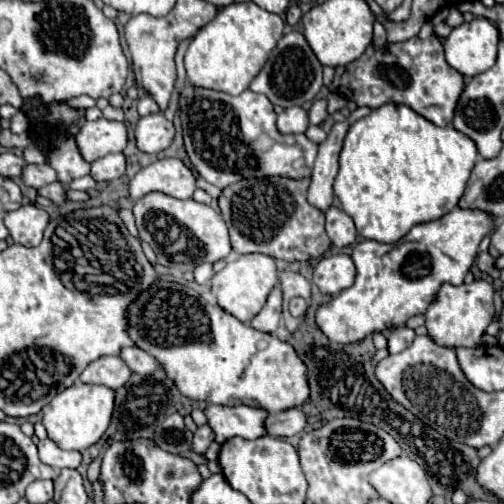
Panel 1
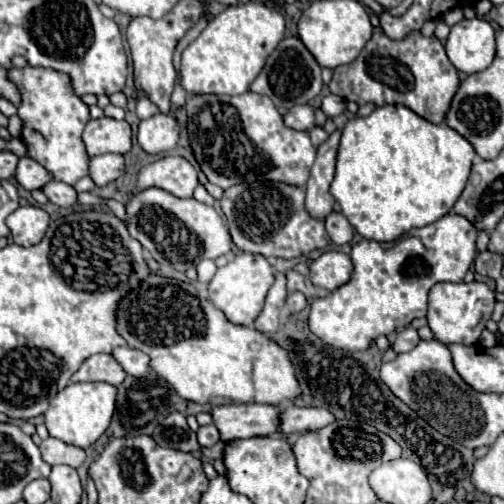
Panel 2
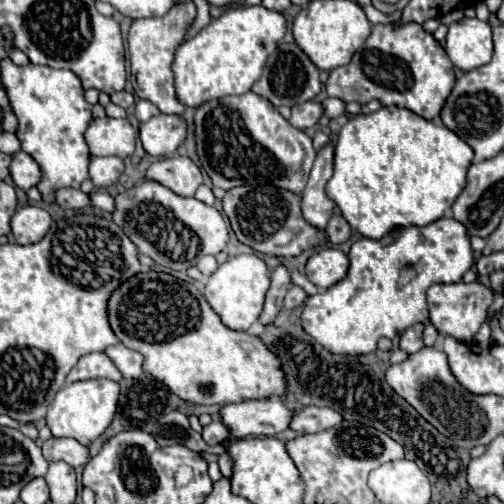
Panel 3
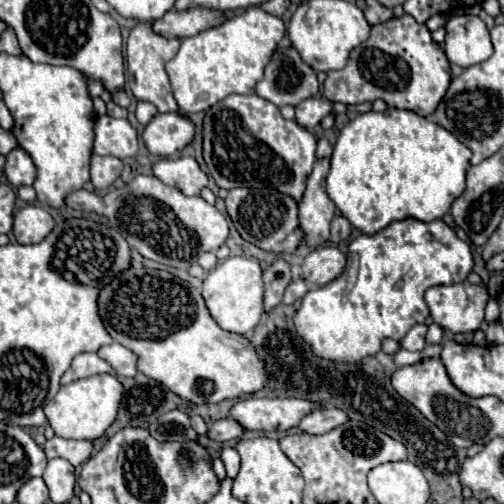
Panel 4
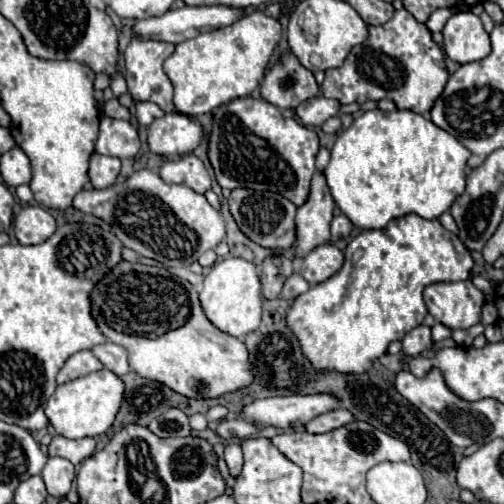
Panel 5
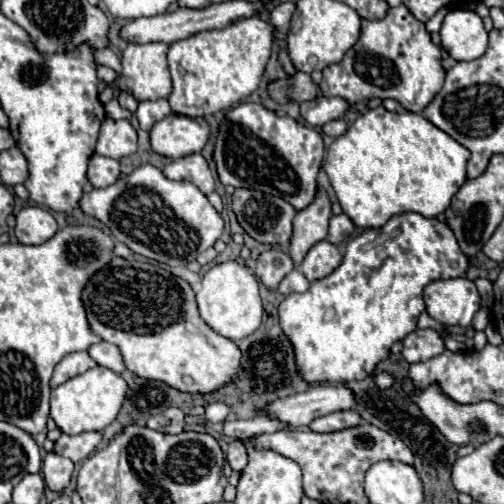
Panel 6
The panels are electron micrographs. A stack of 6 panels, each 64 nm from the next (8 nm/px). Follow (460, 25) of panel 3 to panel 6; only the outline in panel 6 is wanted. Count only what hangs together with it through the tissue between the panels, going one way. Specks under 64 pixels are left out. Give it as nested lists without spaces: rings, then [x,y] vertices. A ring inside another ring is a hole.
[[[450,10],[444,16],[442,28],[440,28],[442,48],[454,58],[454,60],[476,60],[480,58],[488,48],[488,32],[482,26],[482,18],[472,10]]]

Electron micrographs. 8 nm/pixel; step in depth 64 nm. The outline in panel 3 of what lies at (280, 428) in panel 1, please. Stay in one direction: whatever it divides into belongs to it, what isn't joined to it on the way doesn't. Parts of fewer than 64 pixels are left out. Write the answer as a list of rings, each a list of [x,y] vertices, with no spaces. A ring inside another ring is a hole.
[[[304,406],[296,412],[290,428],[300,432],[300,434],[316,434],[316,432],[328,430],[340,422],[342,422],[342,414],[332,410],[332,408]]]

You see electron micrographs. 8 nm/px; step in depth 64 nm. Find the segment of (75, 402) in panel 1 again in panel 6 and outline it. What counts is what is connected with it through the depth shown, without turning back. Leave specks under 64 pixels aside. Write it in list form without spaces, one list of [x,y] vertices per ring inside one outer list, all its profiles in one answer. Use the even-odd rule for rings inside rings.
[[[94,366],[84,374],[70,378],[52,390],[50,396],[50,416],[64,434],[80,434],[86,430],[104,430],[120,412],[126,398],[128,384],[124,378],[108,368]]]

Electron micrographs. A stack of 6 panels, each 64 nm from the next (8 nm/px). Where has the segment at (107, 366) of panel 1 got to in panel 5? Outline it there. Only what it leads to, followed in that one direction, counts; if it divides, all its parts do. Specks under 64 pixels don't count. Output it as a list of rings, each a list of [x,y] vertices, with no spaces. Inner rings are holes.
[[[90,350],[76,352],[76,354],[72,354],[72,356],[66,360],[66,364],[60,368],[60,372],[58,372],[58,376],[56,376],[56,384],[66,384],[68,380],[74,380],[74,378],[78,378],[78,376],[86,376],[88,372],[96,372],[96,370],[100,370],[100,368],[104,368],[104,366],[100,364],[100,360],[96,360],[96,358],[92,356]]]

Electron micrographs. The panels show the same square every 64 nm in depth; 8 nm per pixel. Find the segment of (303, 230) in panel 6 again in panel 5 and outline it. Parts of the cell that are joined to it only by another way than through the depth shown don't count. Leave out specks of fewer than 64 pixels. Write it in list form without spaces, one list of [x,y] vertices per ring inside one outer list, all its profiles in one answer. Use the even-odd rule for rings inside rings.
[[[316,172],[312,178],[310,196],[296,214],[296,258],[304,258],[312,248],[326,244],[330,240],[330,220],[332,220],[334,200],[328,190],[324,174]]]

